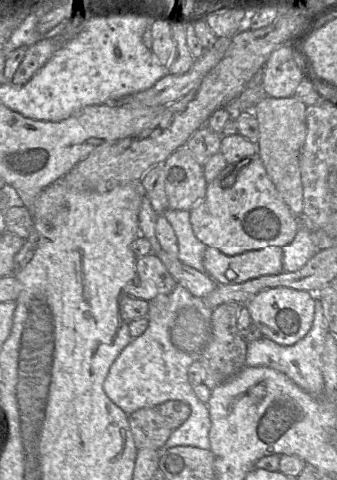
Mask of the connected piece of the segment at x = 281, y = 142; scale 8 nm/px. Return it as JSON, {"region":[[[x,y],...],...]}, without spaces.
{"region":[[[265,96],[253,108],[258,122],[258,156],[278,194],[295,216],[303,215],[303,186],[300,174],[300,153],[306,138],[306,105],[296,97]]]}

